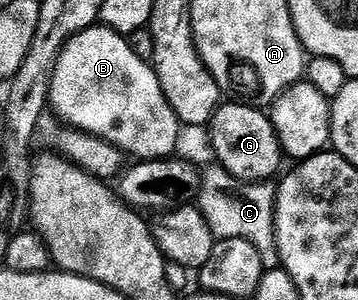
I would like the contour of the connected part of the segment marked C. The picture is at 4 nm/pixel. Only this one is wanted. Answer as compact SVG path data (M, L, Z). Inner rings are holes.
M212 165L202 181L197 206L205 216L215 240L228 238L244 238L260 251L265 270L275 270L279 266L277 230L274 227L277 194L275 188L268 183L246 183L238 187L238 183L221 166Z

